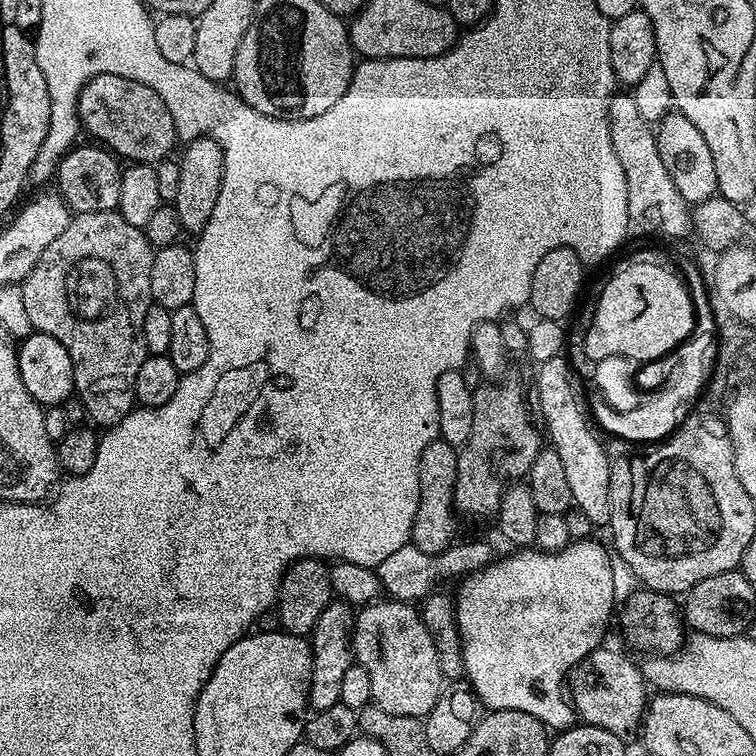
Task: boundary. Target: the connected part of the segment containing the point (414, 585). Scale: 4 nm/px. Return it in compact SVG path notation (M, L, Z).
M476 540L461 542L454 542L442 552L426 552L411 542L394 550L376 569L383 591L393 599L416 602L429 595L439 585L437 582L454 576L460 578L469 575L495 559L496 553L492 547Z

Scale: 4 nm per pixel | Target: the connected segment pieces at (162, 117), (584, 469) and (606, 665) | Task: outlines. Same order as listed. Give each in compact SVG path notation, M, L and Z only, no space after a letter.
M118 74L92 76L80 92L78 114L83 131L96 139L93 141L128 162L155 166L161 160L169 159L173 155L172 147L178 144L174 118L170 118L166 102L162 102L150 86L142 86L142 82Z
M563 355L550 358L550 362L542 362L535 370L537 371L536 400L540 403L541 417L539 416L539 419L542 421L542 428L547 439L548 436L552 439L549 440L550 447L558 454L558 458L562 458L572 503L575 508L582 510L582 514L586 514L586 518L590 518L593 526L611 525L610 470L612 460L607 450L600 445L599 438L592 433L593 425L586 415L585 405L583 408L579 398L576 397L576 388L572 385L574 371Z
M608 647L594 649L582 663L572 669L570 703L583 723L610 730L615 736L624 738L627 732L635 728L637 731L641 727L650 692L639 663Z

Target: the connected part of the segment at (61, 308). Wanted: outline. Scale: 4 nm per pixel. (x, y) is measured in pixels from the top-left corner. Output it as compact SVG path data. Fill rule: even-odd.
M119 211L111 212L78 212L73 215L72 220L46 246L42 258L30 270L23 284L19 285L22 294L22 303L26 306L26 315L30 317L33 329L50 338L58 338L62 346L66 346L66 354L70 354L72 363L72 382L74 392L79 397L81 403L87 412L87 419L93 425L101 424L101 429L107 430L122 422L126 414L130 414L134 407L134 397L132 387L134 378L138 378L138 369L142 367L142 362L148 357L146 350L146 338L138 338L138 330L128 322L128 318L114 318L116 322L110 322L108 326L108 296L112 294L112 288L136 288L136 280L124 278L118 280L120 274L142 274L140 266L144 264L144 282L151 284L151 264L154 249L146 237L144 237L143 228L130 226L126 218L122 218Z

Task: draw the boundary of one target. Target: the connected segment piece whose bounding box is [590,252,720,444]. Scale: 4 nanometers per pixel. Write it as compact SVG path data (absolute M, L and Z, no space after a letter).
M690 253L678 255L676 262L679 266L677 266L677 269L685 282L685 287L689 291L693 307L692 332L681 343L683 351L678 354L678 356L684 356L684 368L688 368L688 364L692 364L692 372L696 372L696 376L692 376L692 380L688 380L688 384L692 384L692 396L688 396L688 400L676 400L676 404L656 404L656 408L644 408L644 412L640 412L638 408L636 412L632 412L632 416L620 416L620 413L613 412L595 398L590 404L591 415L594 420L596 418L595 423L598 426L600 424L608 433L634 442L633 444L657 443L667 439L679 427L679 424L687 419L687 416L691 413L689 411L701 397L702 389L711 377L712 372L705 369L706 362L711 360L710 356L718 356L719 353L718 324L712 308L713 301L706 278L705 276L703 278L695 258Z

